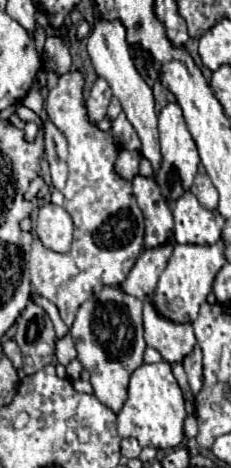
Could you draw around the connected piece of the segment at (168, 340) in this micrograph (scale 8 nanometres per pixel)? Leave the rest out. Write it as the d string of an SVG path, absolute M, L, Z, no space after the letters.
M151 297L145 299L143 323L145 323L145 343L157 349L163 361L167 363L181 363L197 345L193 327L173 323L161 317L151 303Z

